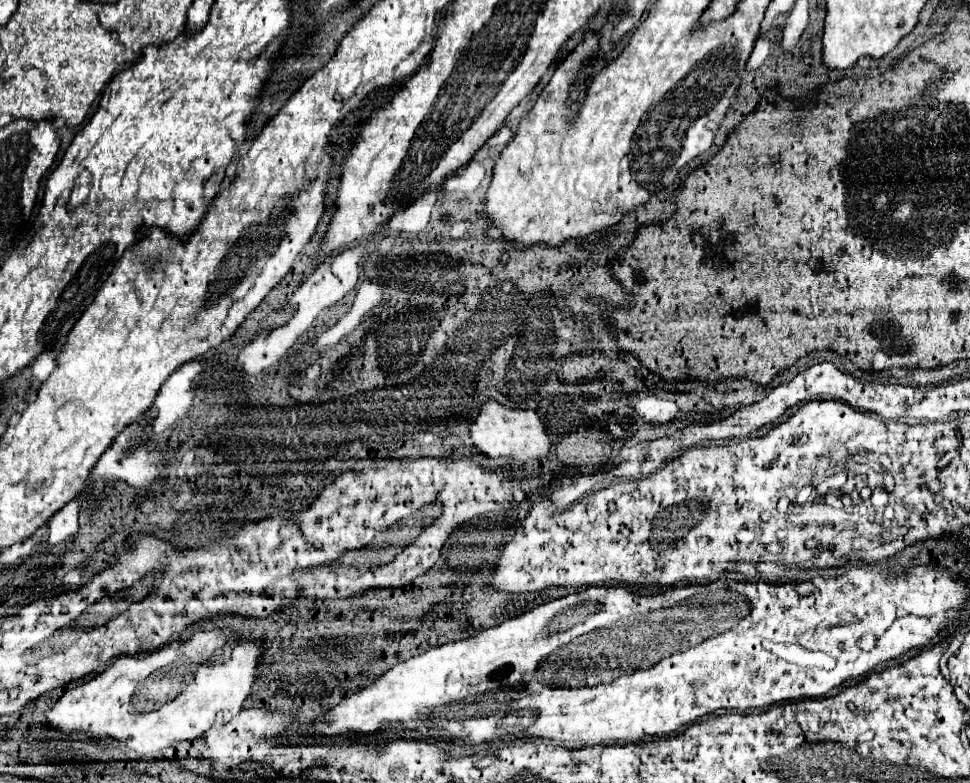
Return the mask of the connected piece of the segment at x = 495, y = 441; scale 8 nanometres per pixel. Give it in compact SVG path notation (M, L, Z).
M487 400L479 416L471 420L469 432L473 438L473 444L489 458L509 458L513 464L525 464L529 458L547 456L551 442L545 434L541 418L533 410L519 410L519 408L507 408L499 404L497 400Z

